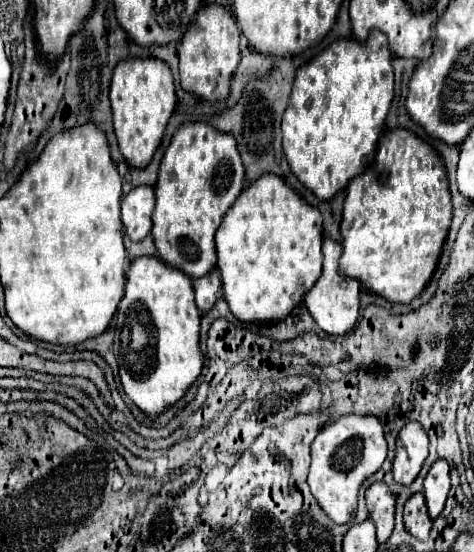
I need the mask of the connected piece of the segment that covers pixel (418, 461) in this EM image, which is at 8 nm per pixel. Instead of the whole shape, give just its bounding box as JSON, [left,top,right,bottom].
[394,421,428,485]

